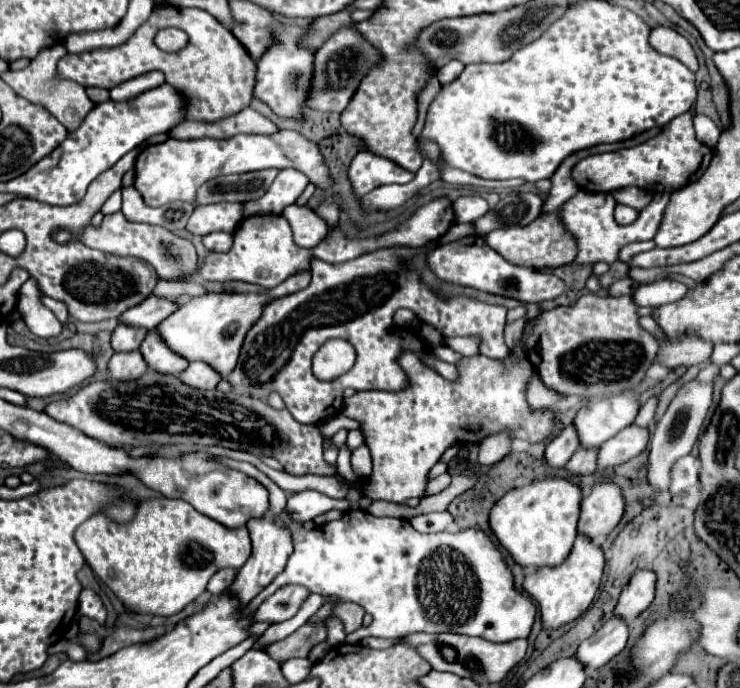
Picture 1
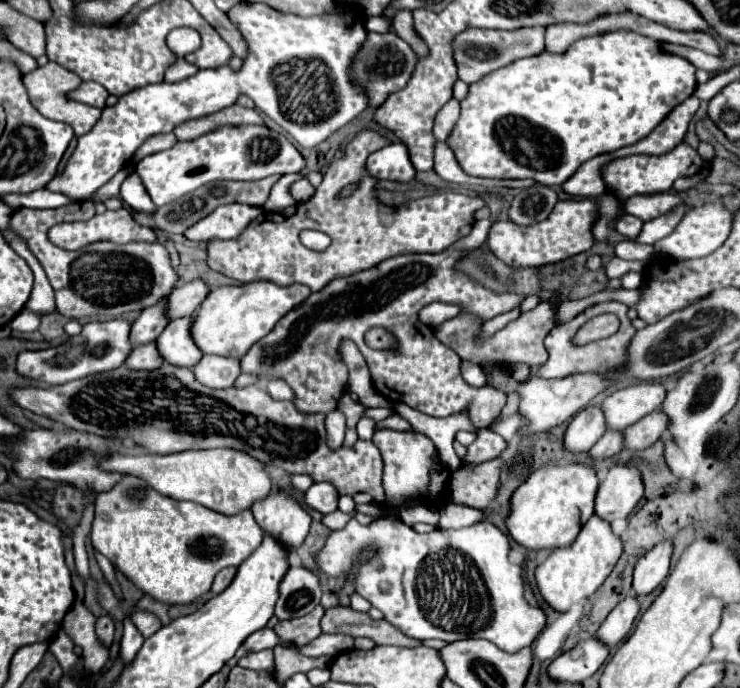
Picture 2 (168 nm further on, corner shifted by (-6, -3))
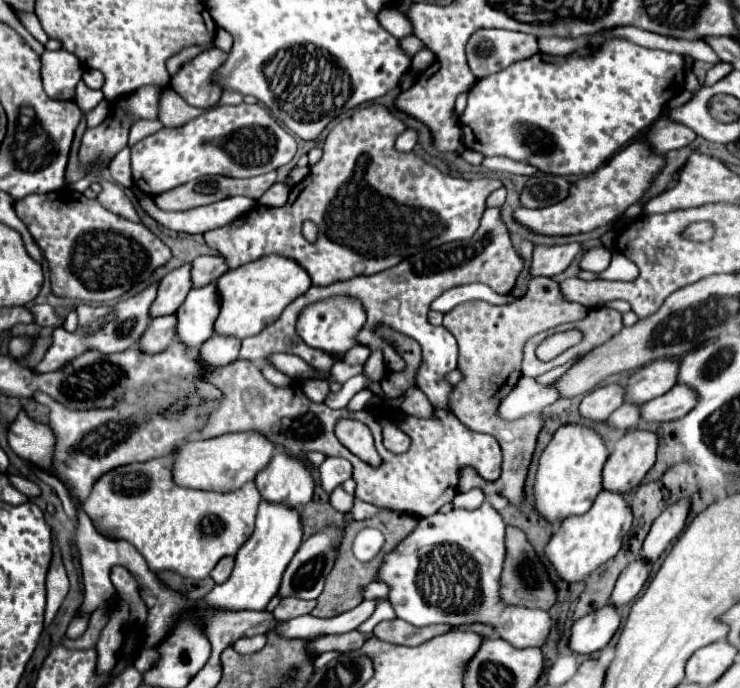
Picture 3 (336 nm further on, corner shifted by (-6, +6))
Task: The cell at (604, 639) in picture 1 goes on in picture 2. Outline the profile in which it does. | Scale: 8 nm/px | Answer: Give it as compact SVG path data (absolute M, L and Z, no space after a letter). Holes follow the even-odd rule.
M628 594L610 614L608 618L602 622L596 638L606 642L610 648L614 648L618 642L622 642L626 638L626 634L630 632L634 618L638 616L638 598L634 594Z

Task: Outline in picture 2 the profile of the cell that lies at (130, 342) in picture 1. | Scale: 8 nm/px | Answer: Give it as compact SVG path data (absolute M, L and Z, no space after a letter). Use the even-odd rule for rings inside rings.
M164 298L162 302L158 302L156 306L150 306L146 310L142 310L142 314L138 316L138 320L134 320L132 324L132 330L130 330L130 340L134 342L134 346L138 344L146 344L146 342L152 342L156 340L162 330L168 326L170 318L168 318L168 300Z

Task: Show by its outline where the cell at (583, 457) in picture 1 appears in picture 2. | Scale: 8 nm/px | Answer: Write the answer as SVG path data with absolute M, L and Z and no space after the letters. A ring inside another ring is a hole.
M606 430L604 436L592 446L590 456L592 458L610 458L614 454L618 454L624 446L624 434L616 432L616 430Z

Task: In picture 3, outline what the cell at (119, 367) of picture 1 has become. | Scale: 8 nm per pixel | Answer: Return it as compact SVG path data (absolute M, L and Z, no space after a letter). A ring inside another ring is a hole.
M166 315L166 317L152 319L152 323L148 325L146 333L142 335L138 347L144 353L150 353L150 355L162 353L162 349L166 349L176 339L174 327L176 327L176 315Z

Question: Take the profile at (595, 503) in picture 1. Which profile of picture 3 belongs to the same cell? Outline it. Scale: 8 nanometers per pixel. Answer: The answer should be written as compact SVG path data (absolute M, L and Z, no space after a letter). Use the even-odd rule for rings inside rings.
M628 431L608 457L602 471L602 485L606 491L630 493L640 485L648 469L656 461L658 437L650 431Z

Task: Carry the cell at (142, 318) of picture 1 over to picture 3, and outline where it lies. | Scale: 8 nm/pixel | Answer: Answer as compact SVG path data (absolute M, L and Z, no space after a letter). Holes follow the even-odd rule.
M202 255L202 257L196 257L192 261L192 287L202 287L202 285L208 285L208 283L214 283L222 273L226 273L228 267L226 267L226 261L222 257L212 257L212 255Z

